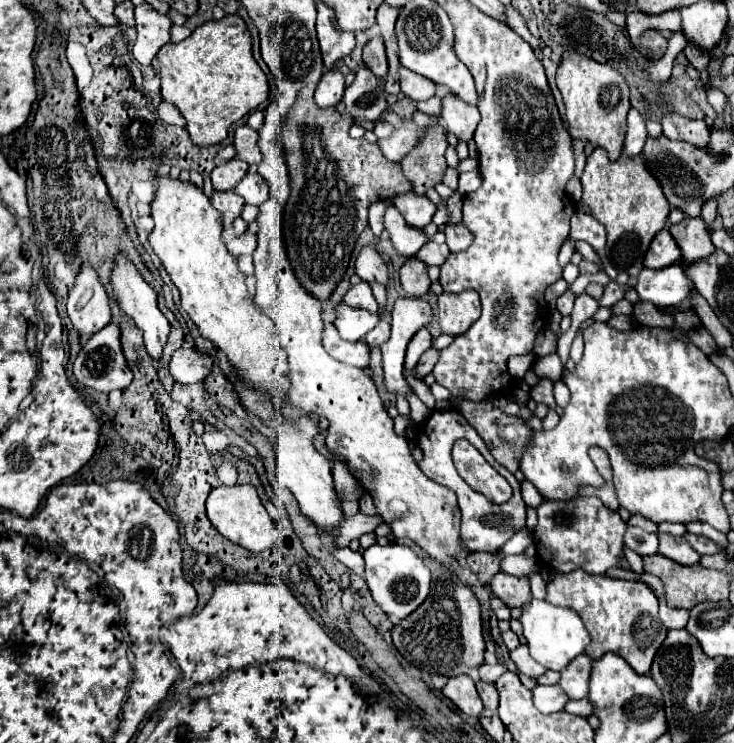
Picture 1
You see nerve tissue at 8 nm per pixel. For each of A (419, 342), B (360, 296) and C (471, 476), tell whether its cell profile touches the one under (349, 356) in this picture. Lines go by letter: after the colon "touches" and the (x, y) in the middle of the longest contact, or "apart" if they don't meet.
A: apart
B: apart
C: apart

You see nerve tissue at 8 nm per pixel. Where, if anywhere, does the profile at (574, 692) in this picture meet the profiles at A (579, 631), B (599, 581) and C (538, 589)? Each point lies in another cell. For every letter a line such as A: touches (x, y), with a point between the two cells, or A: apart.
A: touches (571, 661)
B: touches (589, 656)
C: apart

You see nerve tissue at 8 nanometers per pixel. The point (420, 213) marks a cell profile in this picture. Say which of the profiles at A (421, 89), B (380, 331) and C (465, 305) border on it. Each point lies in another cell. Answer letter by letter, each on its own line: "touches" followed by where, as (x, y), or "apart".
A: apart
B: apart
C: apart

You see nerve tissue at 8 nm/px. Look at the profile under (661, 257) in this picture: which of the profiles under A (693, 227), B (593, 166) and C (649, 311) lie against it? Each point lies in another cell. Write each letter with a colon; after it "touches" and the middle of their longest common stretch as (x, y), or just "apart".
A: touches (676, 243)
B: touches (650, 243)
C: apart

